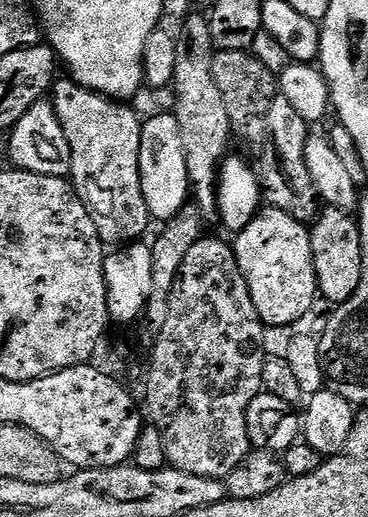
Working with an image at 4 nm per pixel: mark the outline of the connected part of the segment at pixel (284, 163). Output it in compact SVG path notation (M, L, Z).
M276 95L269 107L267 116L267 136L269 145L275 148L275 157L279 160L279 169L287 180L287 185L279 185L271 193L270 204L277 209L292 213L297 220L310 222L316 216L317 192L306 163L305 151L309 136L309 123L293 109L293 106L282 95Z

